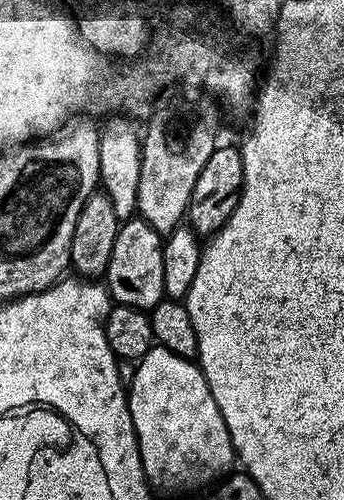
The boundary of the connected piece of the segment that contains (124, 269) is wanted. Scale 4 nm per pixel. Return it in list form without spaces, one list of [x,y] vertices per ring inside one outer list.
[[[139,216],[122,221],[117,227],[115,249],[111,251],[111,264],[103,275],[110,299],[119,306],[133,306],[149,312],[166,297],[163,284],[163,236]]]

